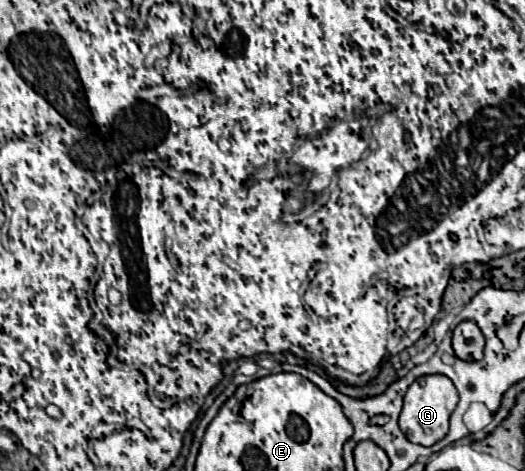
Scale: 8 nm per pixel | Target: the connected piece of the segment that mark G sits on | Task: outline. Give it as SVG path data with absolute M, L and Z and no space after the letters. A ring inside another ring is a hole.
M437 374L437 376L423 376L423 378L415 380L405 394L403 410L401 410L401 416L399 416L401 432L413 444L433 446L435 442L439 442L447 436L449 418L451 418L451 412L455 410L457 402L459 402L459 394L457 394L453 382L447 376Z

